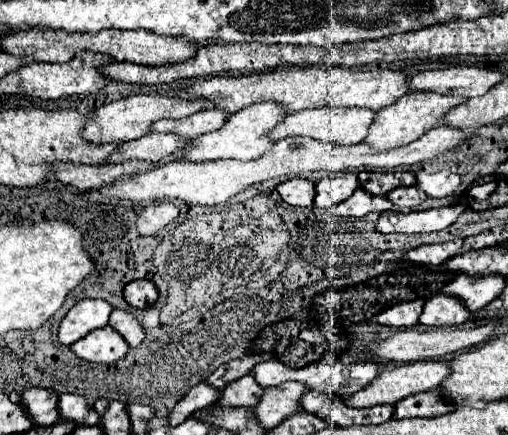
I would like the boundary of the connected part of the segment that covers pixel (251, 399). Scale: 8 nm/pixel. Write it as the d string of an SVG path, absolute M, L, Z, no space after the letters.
M250 373L246 377L236 379L234 383L226 385L218 405L222 405L222 407L248 407L248 409L254 409L260 403L262 393L264 393L262 385L258 385L254 375Z

